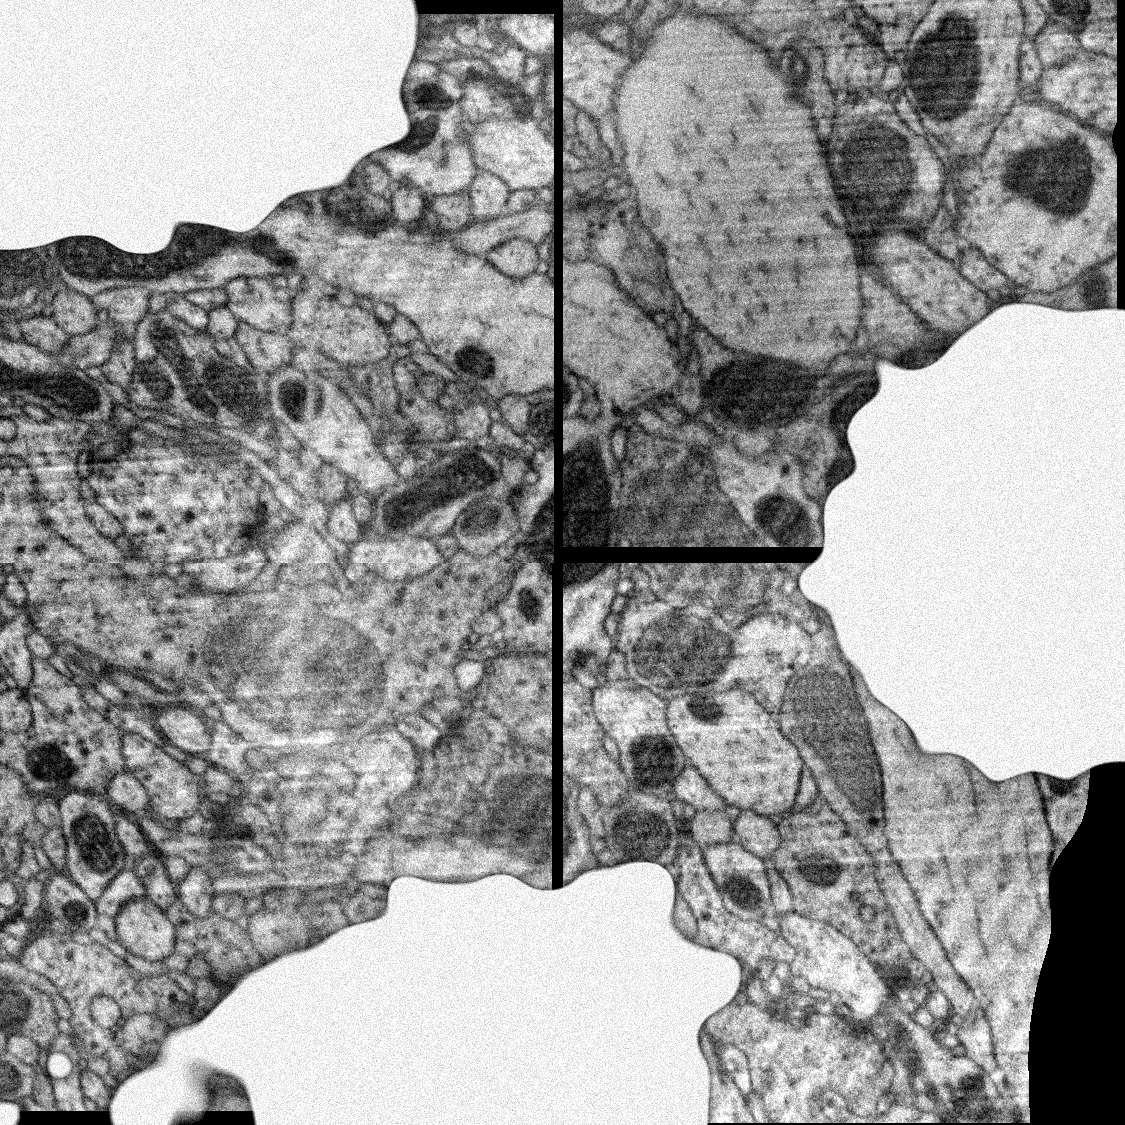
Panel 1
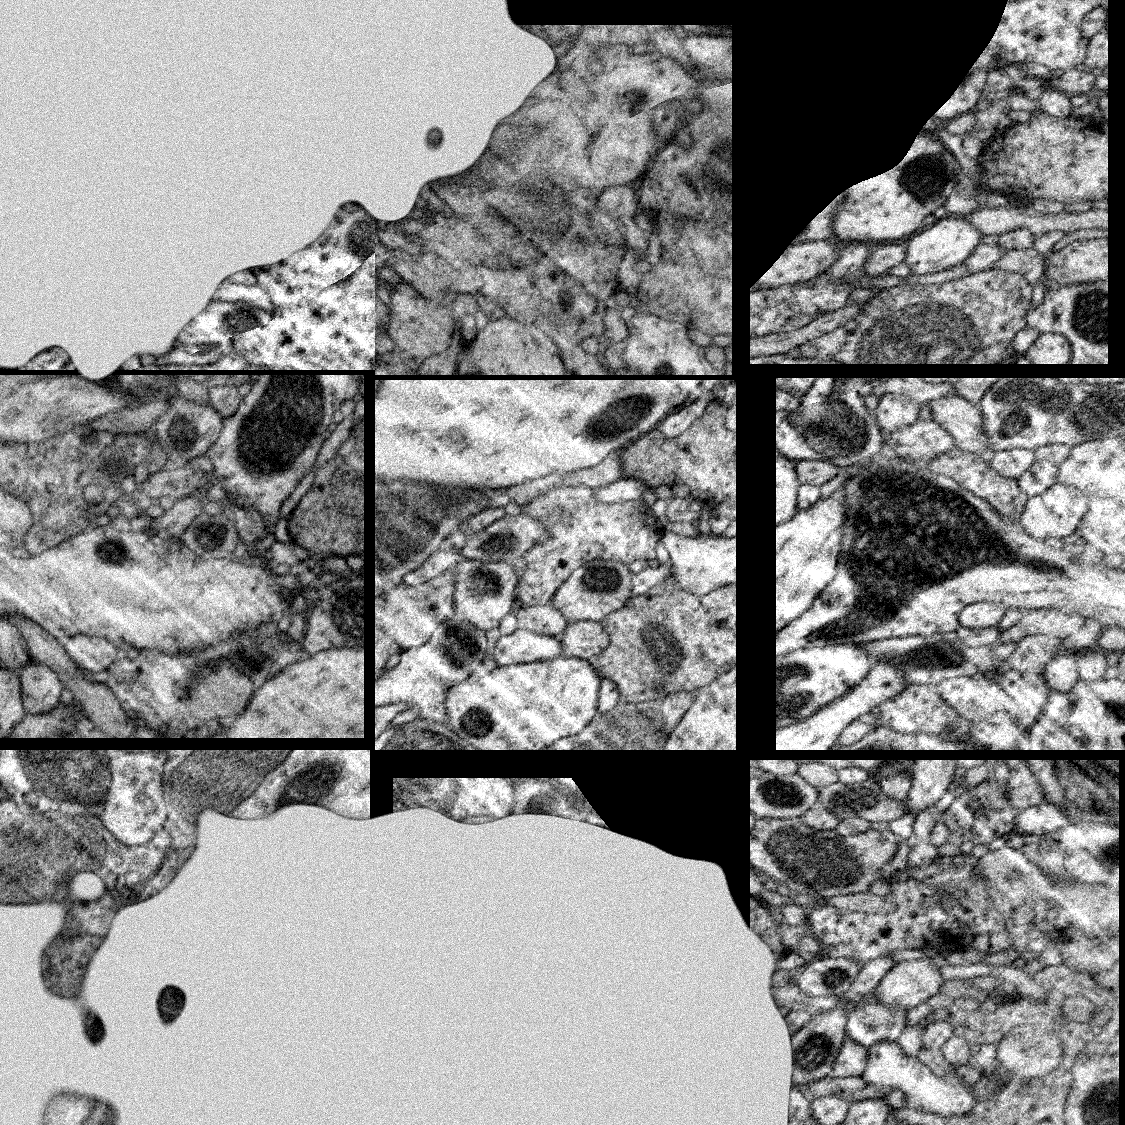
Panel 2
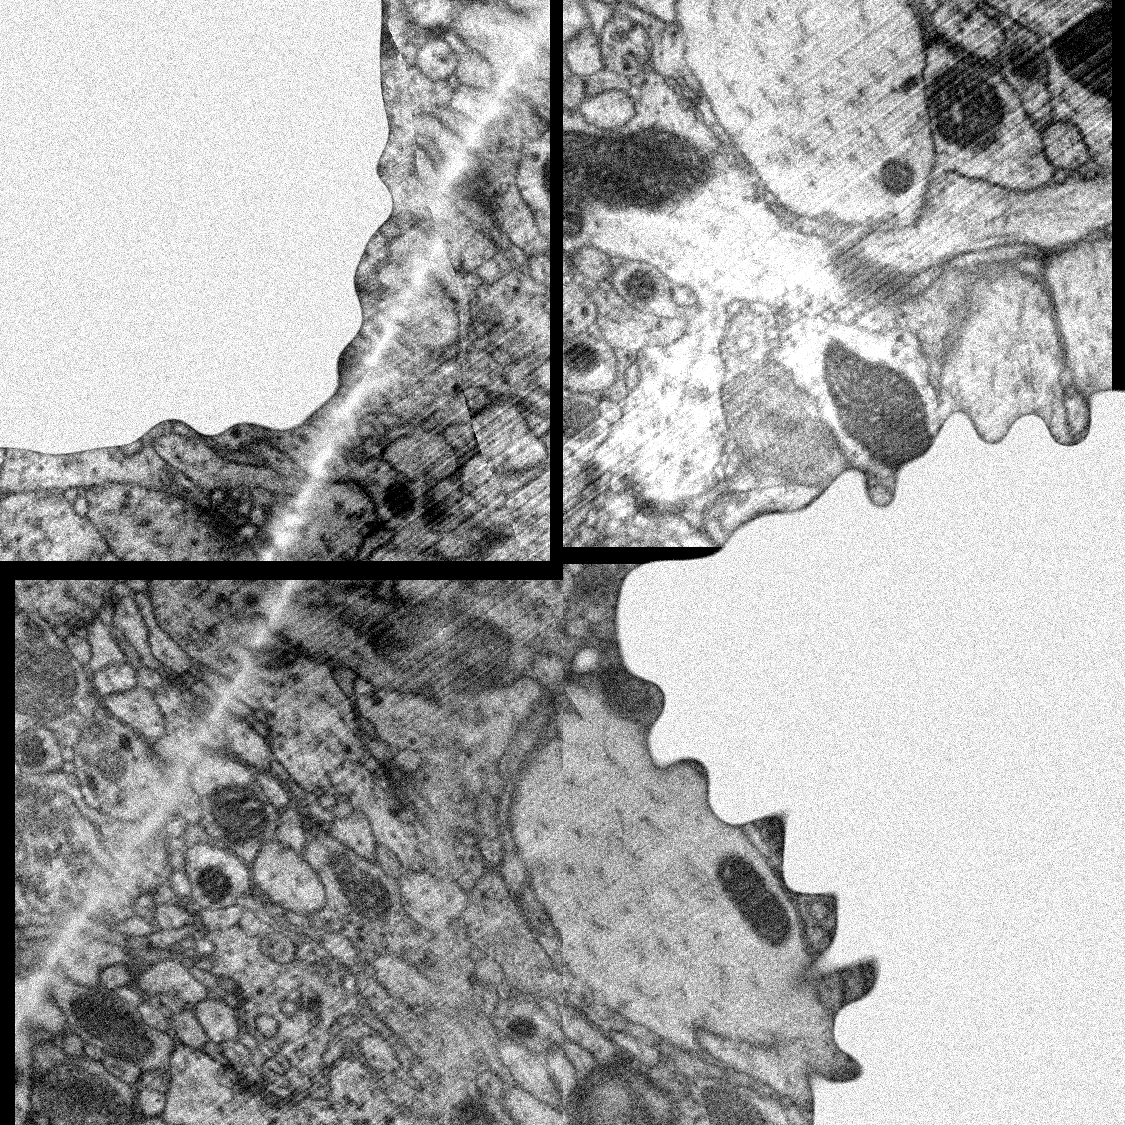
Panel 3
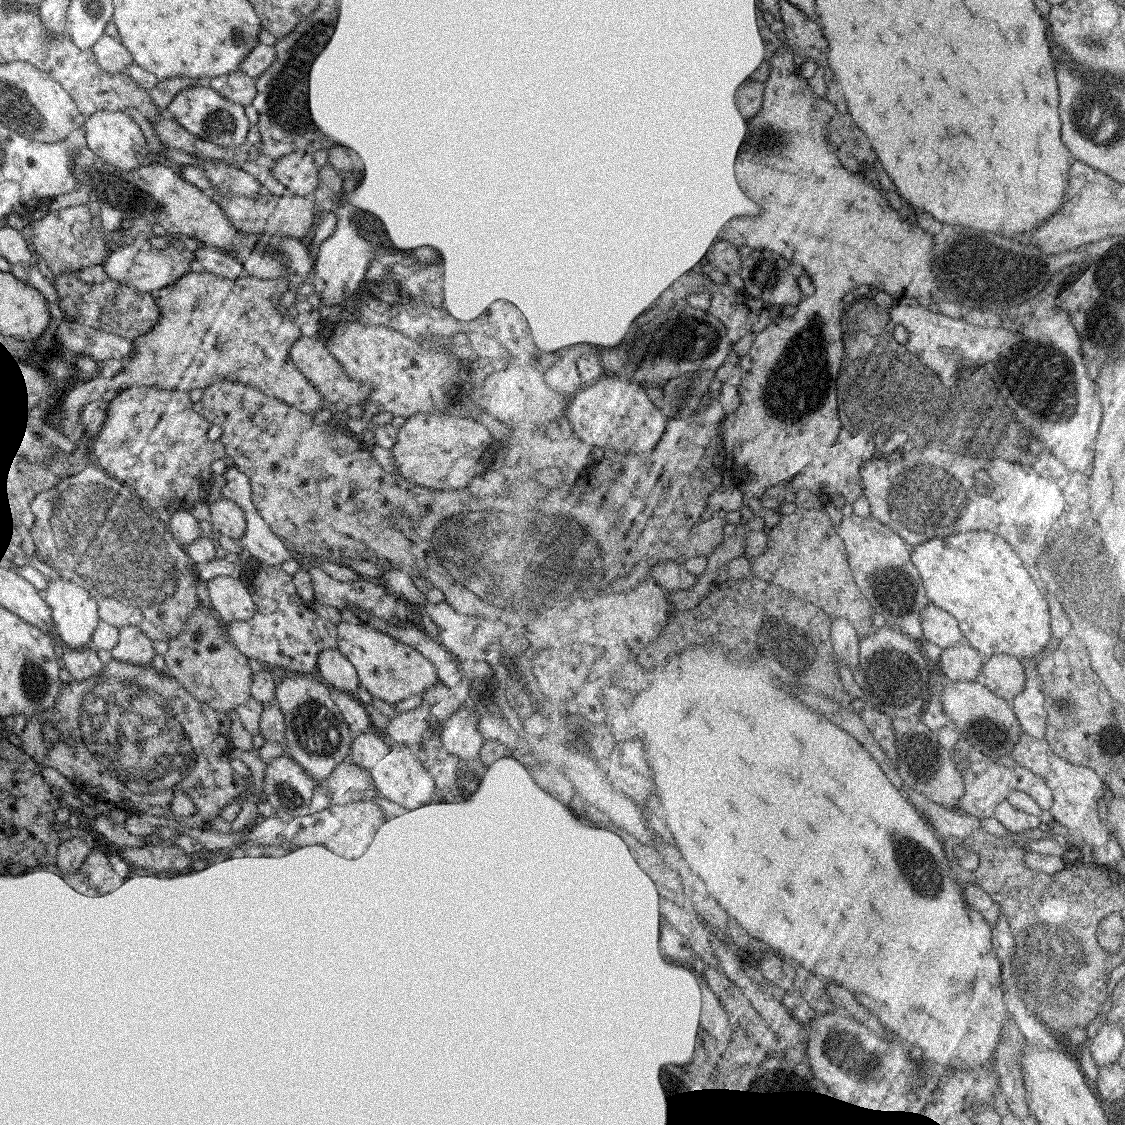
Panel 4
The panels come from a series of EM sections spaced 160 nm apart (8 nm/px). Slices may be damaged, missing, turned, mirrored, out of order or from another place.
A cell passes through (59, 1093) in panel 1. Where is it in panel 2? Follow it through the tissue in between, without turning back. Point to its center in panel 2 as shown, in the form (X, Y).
(933, 773)

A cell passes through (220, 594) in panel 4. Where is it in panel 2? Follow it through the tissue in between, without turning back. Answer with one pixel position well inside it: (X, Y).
(1051, 350)

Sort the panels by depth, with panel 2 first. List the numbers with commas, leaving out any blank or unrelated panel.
2, 1, 4, 3

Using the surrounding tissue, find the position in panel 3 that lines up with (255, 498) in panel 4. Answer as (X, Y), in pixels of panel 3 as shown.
(164, 618)

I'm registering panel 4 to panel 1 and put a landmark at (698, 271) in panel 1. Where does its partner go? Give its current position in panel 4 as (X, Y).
(915, 159)

